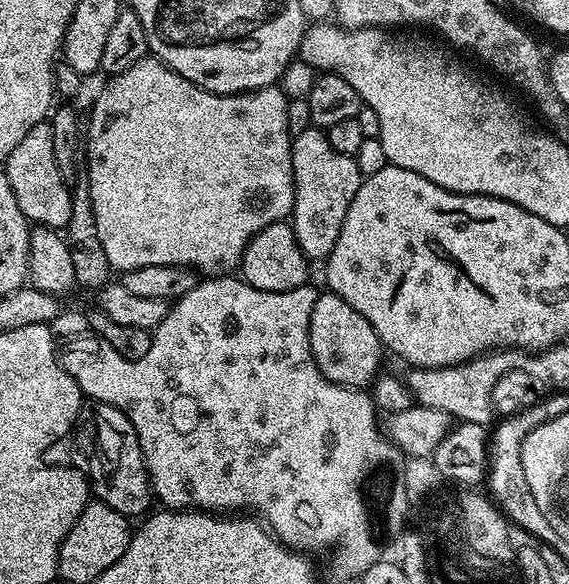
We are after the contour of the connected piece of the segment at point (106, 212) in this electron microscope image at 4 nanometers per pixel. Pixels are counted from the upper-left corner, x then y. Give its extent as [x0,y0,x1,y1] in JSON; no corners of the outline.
[84,56,294,276]

